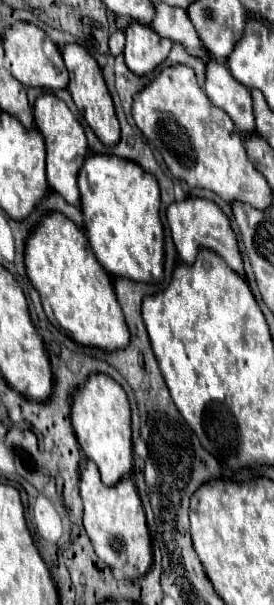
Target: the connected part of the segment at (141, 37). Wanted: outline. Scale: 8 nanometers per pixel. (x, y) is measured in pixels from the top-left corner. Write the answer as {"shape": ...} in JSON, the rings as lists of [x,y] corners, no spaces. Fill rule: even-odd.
{"shape":[[[134,21],[126,29],[124,59],[128,69],[138,77],[152,73],[168,57],[170,49],[172,41],[156,35],[148,25]]]}

